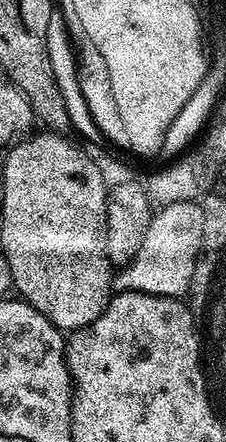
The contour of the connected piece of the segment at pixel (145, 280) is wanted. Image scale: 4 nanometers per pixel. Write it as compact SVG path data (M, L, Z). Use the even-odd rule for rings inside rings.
M199 202L171 204L168 207L161 207L155 212L146 229L146 237L142 241L142 249L138 249L138 257L129 263L127 267L119 268L114 279L116 291L141 291L147 295L173 294L175 291L183 290L187 282L187 275L191 274L193 255L198 246L197 239L202 239L203 209Z

